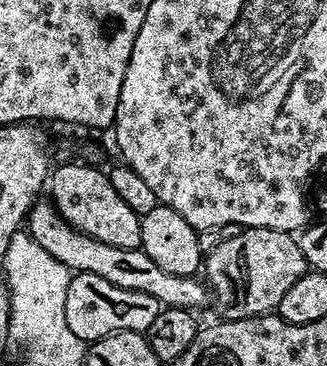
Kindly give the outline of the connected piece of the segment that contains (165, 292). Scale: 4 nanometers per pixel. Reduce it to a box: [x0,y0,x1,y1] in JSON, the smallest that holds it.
[29,203,209,310]

